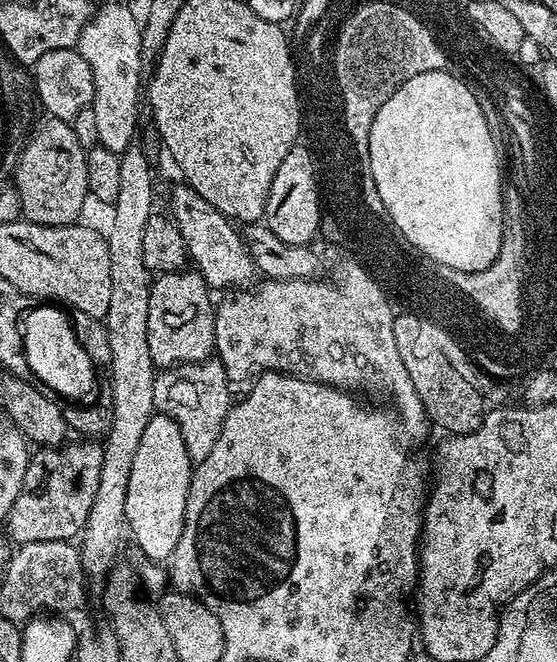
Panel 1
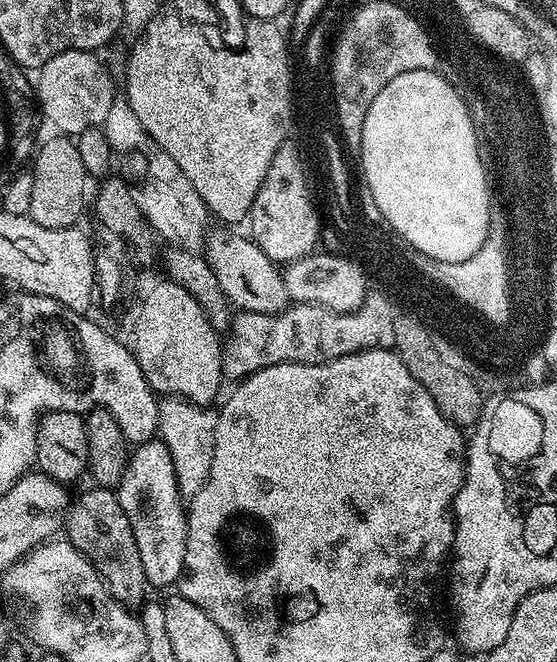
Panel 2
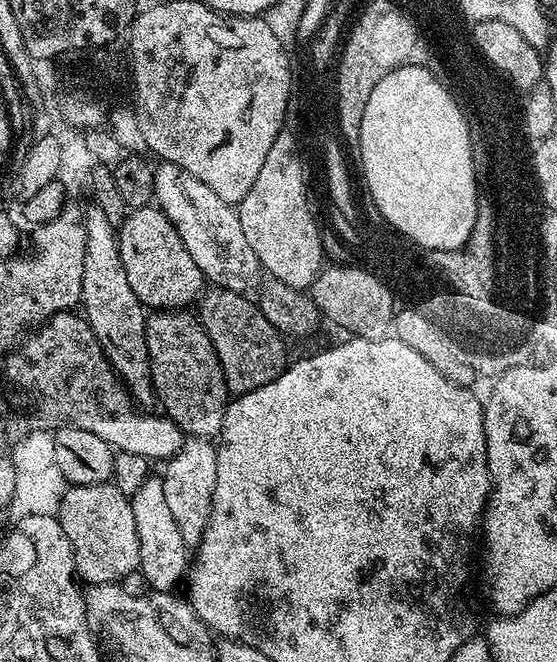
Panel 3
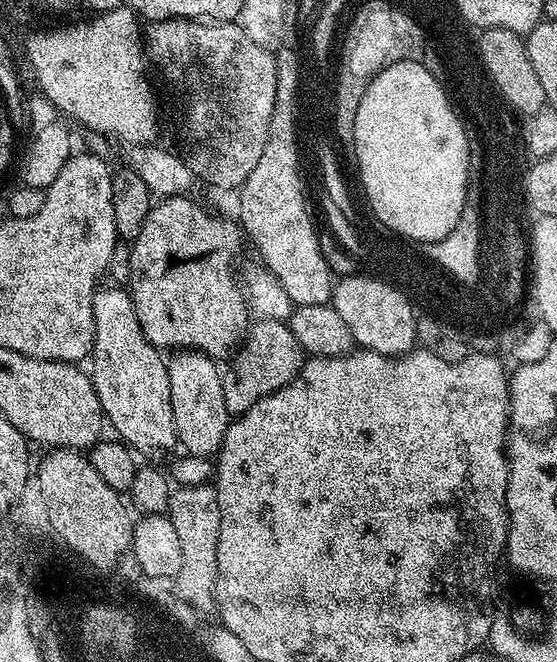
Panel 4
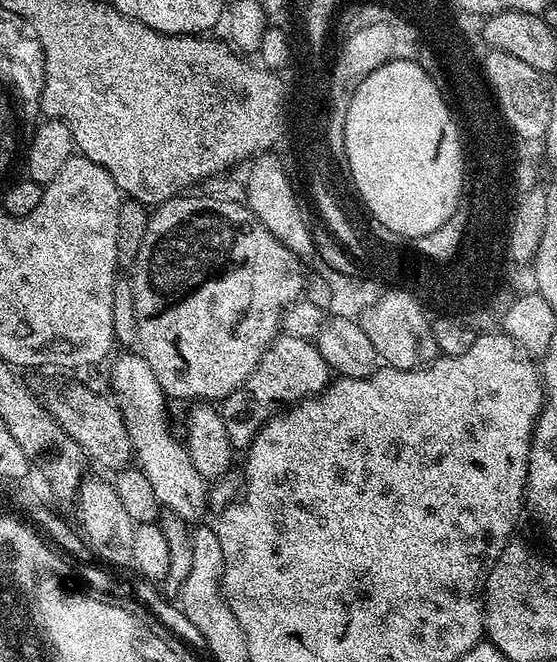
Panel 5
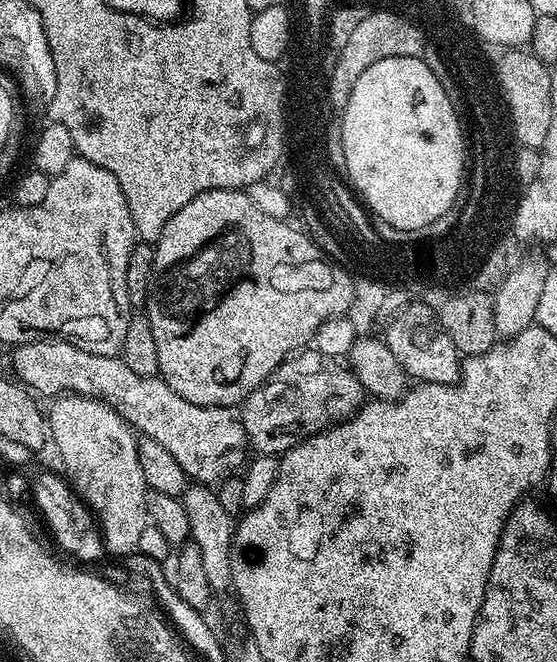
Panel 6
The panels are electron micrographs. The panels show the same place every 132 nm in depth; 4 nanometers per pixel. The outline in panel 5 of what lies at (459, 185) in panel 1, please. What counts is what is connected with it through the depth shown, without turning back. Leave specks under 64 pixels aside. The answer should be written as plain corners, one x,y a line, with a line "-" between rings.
395,60
394,62
386,62
386,66
374,70
374,74
370,74
361,82
358,90
354,90
344,115
346,118
344,160
346,165
348,164
348,172
352,175
352,184
356,187
361,202
372,211
372,216
381,224
381,229
404,237
430,236
432,231
438,230
454,214
455,208
458,206
458,150
456,148
456,132
454,131
454,125
448,124
448,114
447,103
439,90
439,86
432,80
432,76
426,70
414,61

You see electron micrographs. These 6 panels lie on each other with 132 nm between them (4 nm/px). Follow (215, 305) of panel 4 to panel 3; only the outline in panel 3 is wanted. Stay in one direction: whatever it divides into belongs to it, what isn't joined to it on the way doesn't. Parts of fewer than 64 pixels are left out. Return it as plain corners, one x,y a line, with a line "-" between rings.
158,207
131,209
118,229
118,235
122,266
126,269
130,290
134,290
145,309
184,310
199,301
206,288
204,274
190,258
170,218

